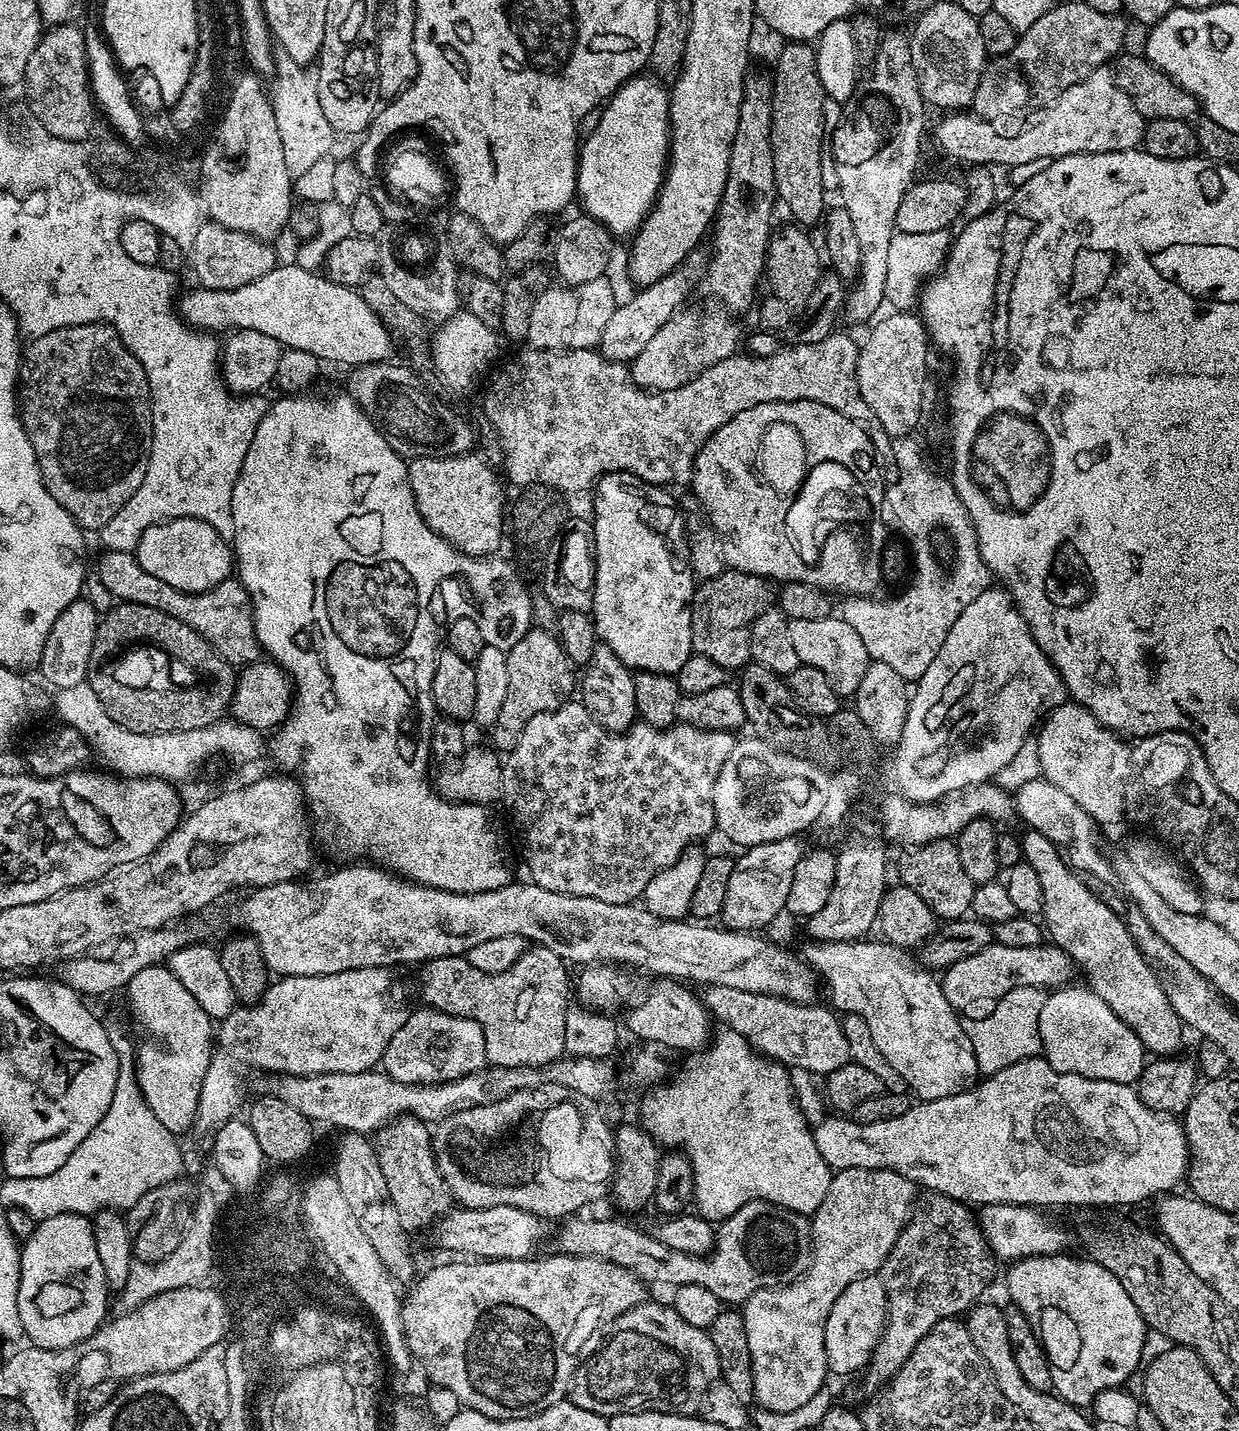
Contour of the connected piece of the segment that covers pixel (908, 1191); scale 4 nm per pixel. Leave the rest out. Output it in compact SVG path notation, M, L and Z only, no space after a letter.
M841 1168L833 1175L830 1190L826 1190L826 1198L822 1198L822 1206L818 1206L818 1210L813 1212L810 1217L812 1225L812 1261L808 1263L808 1268L803 1276L790 1284L781 1284L779 1288L758 1290L749 1300L745 1300L742 1305L744 1325L746 1326L746 1342L750 1346L750 1362L752 1363L752 1395L755 1403L761 1409L766 1411L795 1410L798 1406L804 1406L814 1394L818 1393L820 1388L825 1387L826 1380L824 1379L830 1376L828 1359L826 1358L826 1318L830 1314L834 1302L838 1302L838 1294L842 1294L842 1290L846 1290L846 1286L850 1286L850 1282L854 1282L859 1276L879 1273L880 1267L886 1262L887 1255L890 1254L891 1248L895 1244L895 1240L898 1239L900 1231L908 1225L909 1217L918 1200L916 1192L918 1193L916 1184L907 1180L902 1174L885 1168Z

